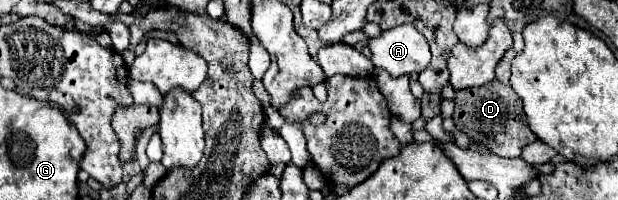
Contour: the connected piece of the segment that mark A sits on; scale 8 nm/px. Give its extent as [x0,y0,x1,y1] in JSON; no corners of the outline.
[369,24,431,76]

